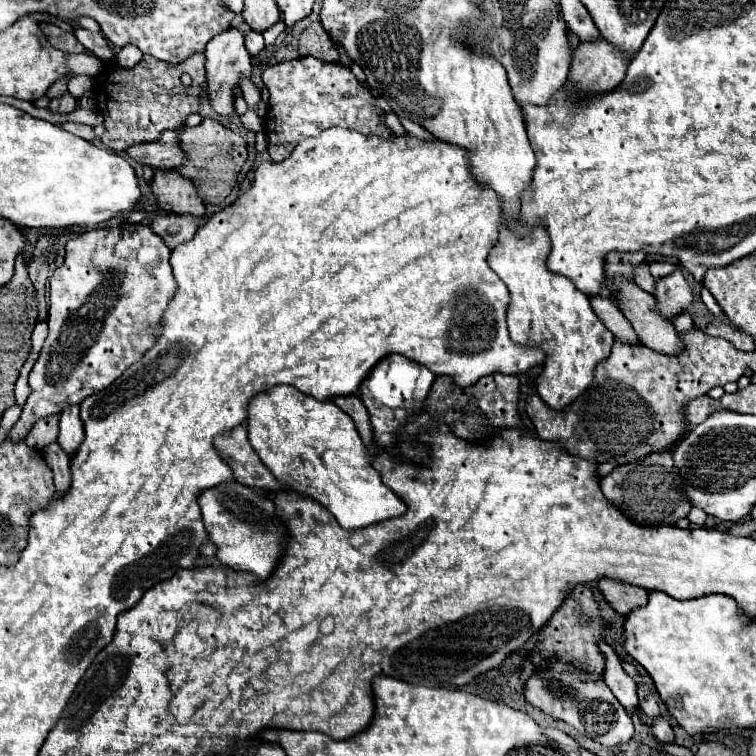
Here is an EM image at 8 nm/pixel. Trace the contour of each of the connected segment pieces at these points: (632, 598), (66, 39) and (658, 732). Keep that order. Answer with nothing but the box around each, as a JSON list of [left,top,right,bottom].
[[598,578,648,616],[40,22,86,54],[652,718,676,744]]

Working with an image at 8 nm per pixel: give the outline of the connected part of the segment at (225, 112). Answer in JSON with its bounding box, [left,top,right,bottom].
[206,28,252,124]

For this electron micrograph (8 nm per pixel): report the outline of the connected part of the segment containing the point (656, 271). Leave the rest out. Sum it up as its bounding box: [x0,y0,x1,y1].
[650,260,678,278]

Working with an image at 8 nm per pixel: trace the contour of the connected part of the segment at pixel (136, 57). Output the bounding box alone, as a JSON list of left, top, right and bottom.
[114,46,142,66]

